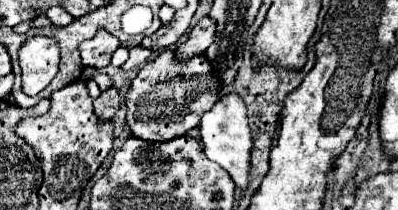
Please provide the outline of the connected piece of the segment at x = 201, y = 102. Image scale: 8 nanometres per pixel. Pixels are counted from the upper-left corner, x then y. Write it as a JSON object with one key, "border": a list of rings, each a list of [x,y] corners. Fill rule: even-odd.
{"border":[[[165,50],[141,68],[125,96],[131,136],[147,142],[167,142],[171,138],[185,136],[191,128],[199,126],[203,114],[211,110],[217,100],[219,78],[213,76],[207,58],[197,56],[185,62],[177,62],[175,54]]]}

